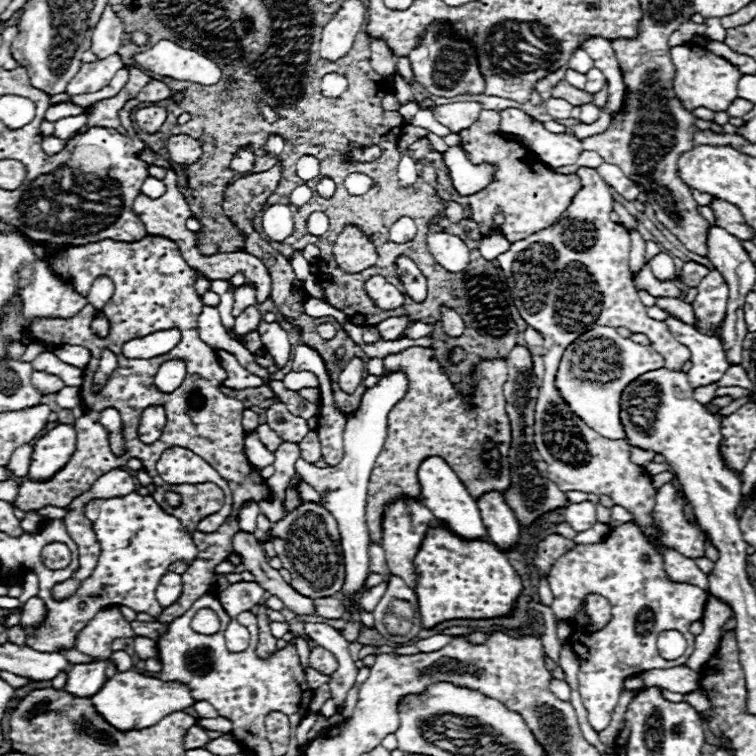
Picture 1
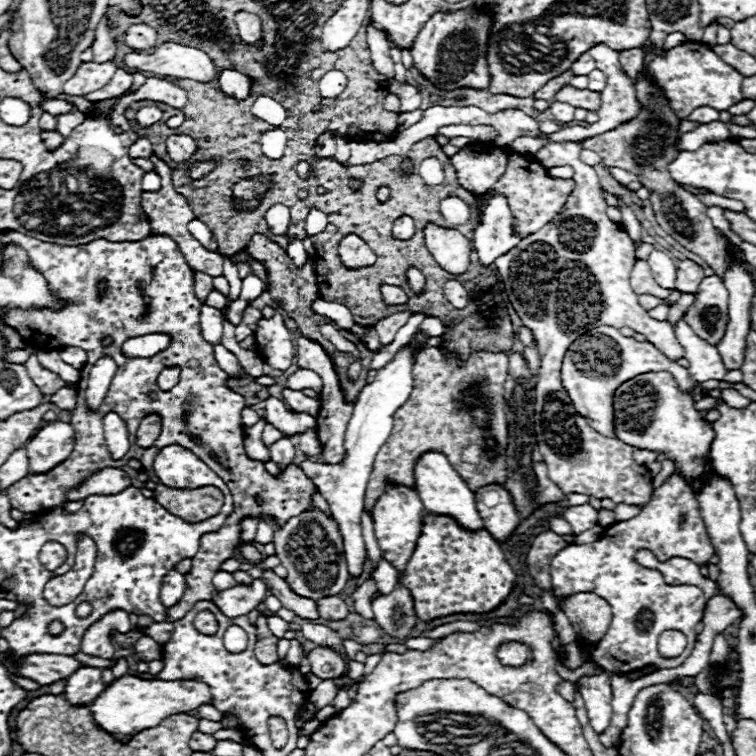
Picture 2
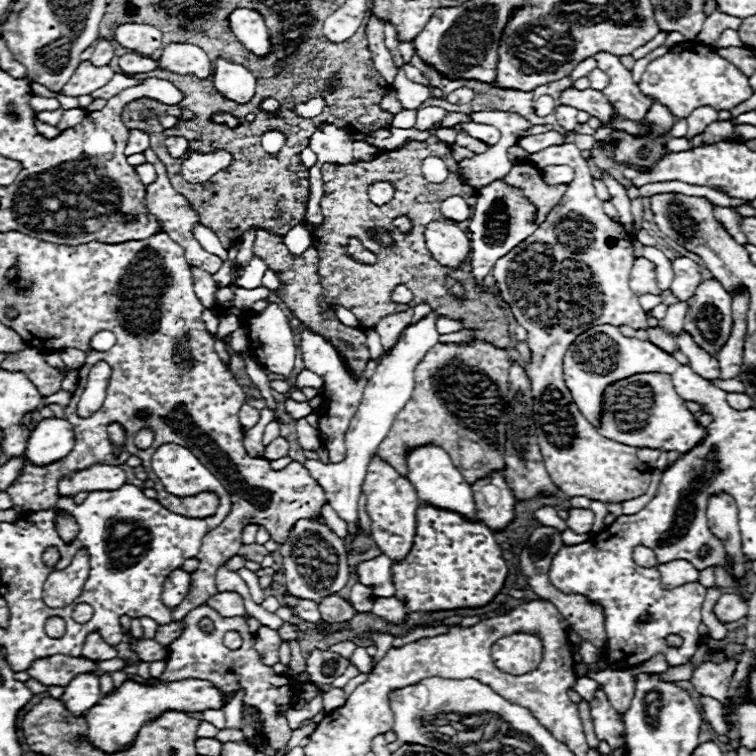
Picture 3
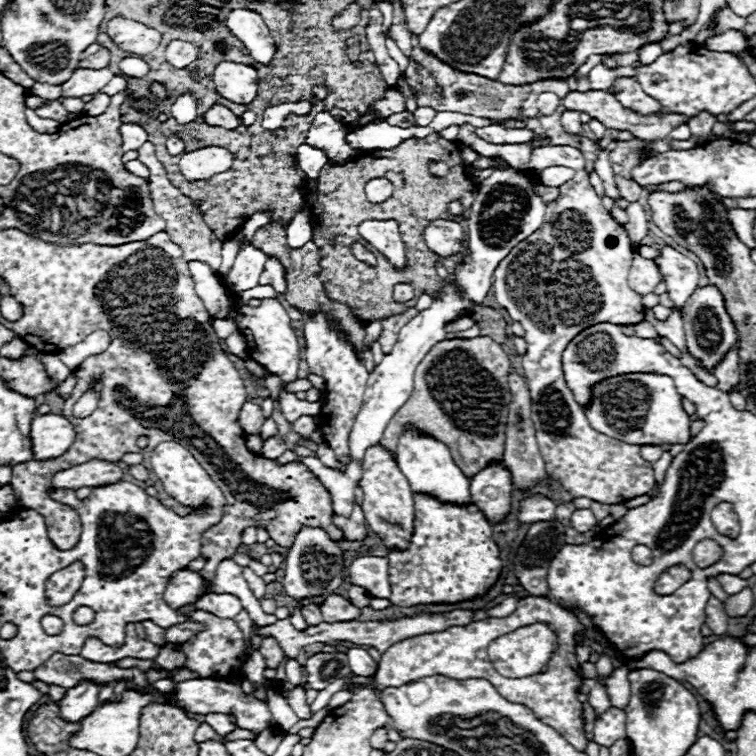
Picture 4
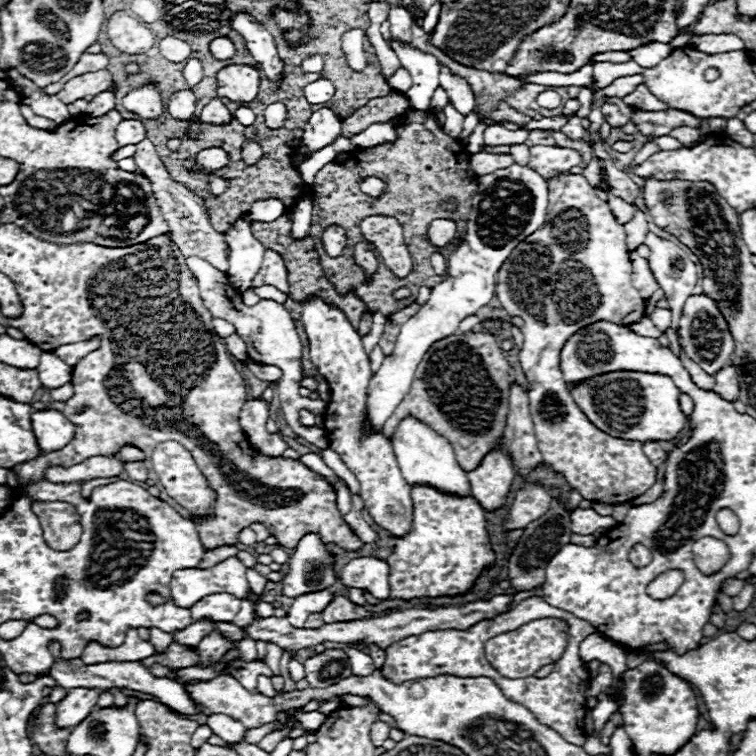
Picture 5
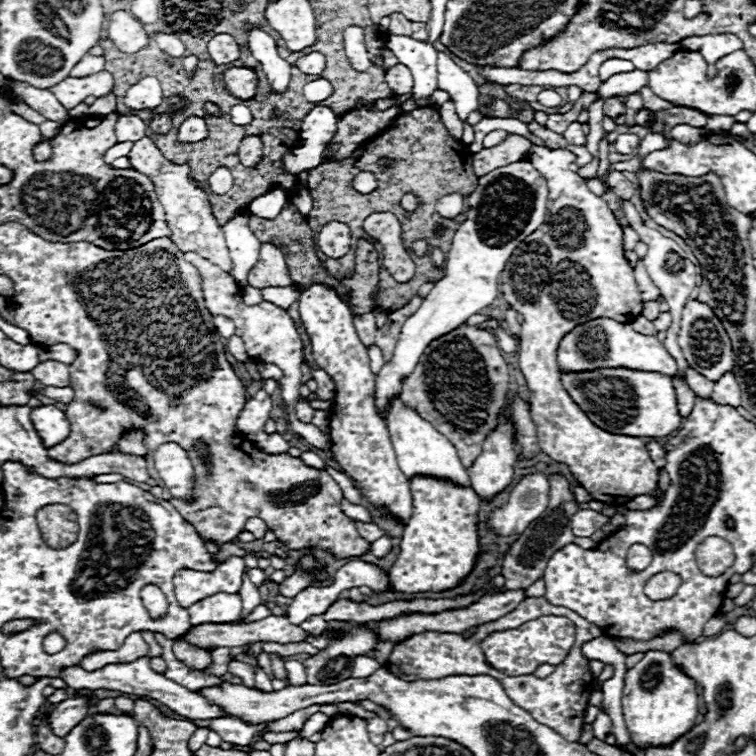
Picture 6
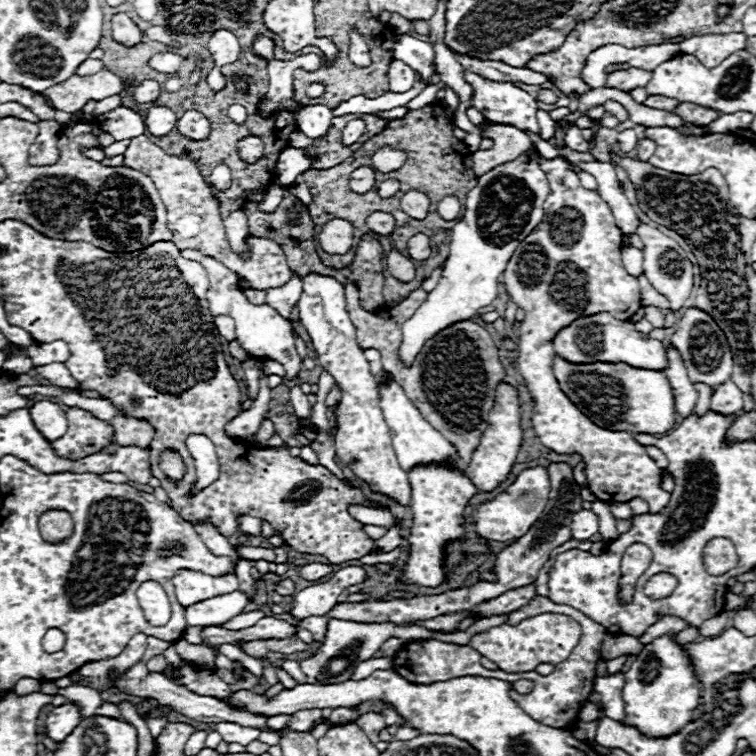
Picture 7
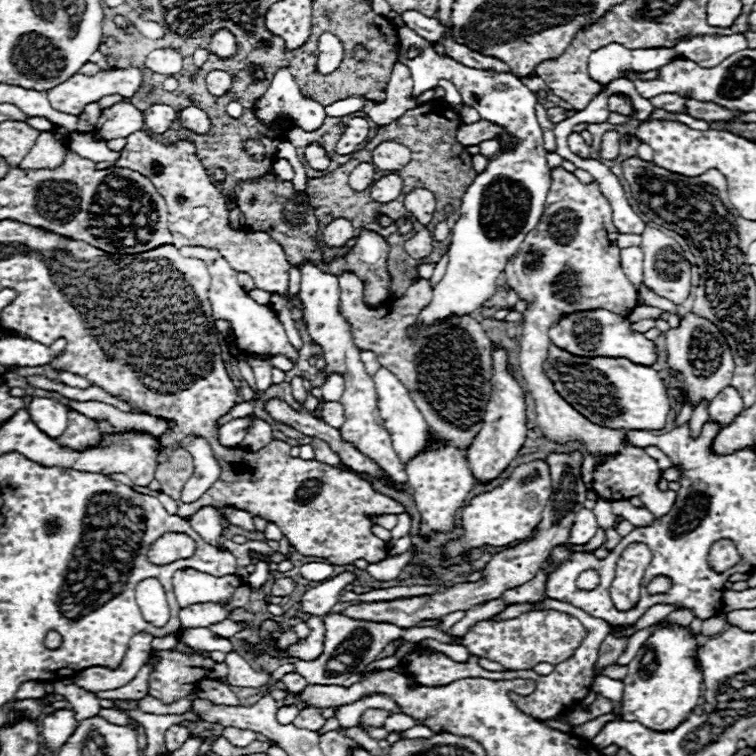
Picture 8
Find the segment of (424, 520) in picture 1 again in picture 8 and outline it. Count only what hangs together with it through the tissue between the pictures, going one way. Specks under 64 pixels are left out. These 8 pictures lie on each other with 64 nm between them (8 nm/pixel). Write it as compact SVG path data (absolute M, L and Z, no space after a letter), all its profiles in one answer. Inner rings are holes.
M304 262L300 266L302 272L302 284L300 284L300 298L304 302L304 320L308 324L308 332L312 336L312 340L316 344L322 346L324 358L326 358L326 370L328 372L340 372L344 374L344 394L340 398L340 404L344 406L344 414L346 414L346 422L340 428L340 434L344 436L344 440L356 444L356 448L360 448L360 452L364 452L366 456L372 456L372 460L376 460L376 464L380 464L386 474L390 474L398 484L406 484L406 470L404 464L400 462L398 454L392 448L390 436L384 428L384 422L380 420L380 412L378 412L378 404L376 404L376 392L374 392L374 382L372 376L366 374L362 362L360 362L360 350L356 348L354 340L352 340L352 332L350 332L350 324L340 316L338 312L338 278L334 274L326 274L320 268L316 268L312 262Z

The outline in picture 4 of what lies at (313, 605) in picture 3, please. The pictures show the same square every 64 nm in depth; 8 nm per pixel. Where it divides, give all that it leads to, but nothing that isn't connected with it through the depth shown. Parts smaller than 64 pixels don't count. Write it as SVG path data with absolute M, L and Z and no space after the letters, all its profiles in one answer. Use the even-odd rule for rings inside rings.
M310 604L308 608L304 608L304 618L306 618L306 624L308 626L314 626L314 624L320 624L322 622L322 614L320 614L320 608Z

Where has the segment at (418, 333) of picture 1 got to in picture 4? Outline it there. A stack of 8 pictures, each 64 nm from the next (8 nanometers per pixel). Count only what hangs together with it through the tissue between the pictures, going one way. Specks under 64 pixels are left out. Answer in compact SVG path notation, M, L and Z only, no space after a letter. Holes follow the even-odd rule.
M466 316L464 318L459 318L454 322L448 323L446 325L446 330L447 332L464 331L471 328L475 324L476 324L475 321L473 321L470 317Z

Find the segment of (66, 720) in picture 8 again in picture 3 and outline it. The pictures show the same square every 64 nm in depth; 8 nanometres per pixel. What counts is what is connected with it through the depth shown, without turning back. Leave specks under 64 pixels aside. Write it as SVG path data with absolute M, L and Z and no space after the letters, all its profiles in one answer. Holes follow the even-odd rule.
M90 672L84 676L76 676L76 680L72 680L72 684L68 684L68 688L64 690L60 700L64 700L64 706L70 714L82 716L102 698L98 680L100 680L100 676Z

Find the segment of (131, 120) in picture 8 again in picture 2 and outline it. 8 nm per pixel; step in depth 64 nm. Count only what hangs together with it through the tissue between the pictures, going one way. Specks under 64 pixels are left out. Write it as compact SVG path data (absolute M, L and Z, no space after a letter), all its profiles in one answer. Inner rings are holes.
M138 136L138 140L130 146L130 150L128 150L128 156L130 158L138 158L138 156L142 156L142 158L148 158L152 154L152 150L150 150L150 140L146 138L146 136Z

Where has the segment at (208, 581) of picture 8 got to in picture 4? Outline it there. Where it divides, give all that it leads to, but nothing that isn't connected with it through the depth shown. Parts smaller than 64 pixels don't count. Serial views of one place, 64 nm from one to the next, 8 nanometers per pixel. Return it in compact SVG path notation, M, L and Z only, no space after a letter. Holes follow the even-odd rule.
M226 558L220 562L220 566L216 568L216 576L214 582L210 584L210 592L228 592L234 594L242 600L242 606L248 610L250 618L260 626L260 624L272 624L272 620L276 620L274 614L266 614L260 608L260 600L252 594L252 590L248 588L248 582L242 576L242 566L238 566L232 558ZM180 570L170 576L170 582L164 592L164 602L172 608L182 608L186 604L196 602L206 592L208 592L208 584L200 576L200 572Z

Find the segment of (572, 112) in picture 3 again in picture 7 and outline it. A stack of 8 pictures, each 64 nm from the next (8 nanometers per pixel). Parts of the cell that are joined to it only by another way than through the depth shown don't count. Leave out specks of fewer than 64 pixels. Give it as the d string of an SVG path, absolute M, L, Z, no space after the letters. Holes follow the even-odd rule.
M576 126L566 132L566 146L576 152L588 152L588 142L582 138L582 130L578 130Z

